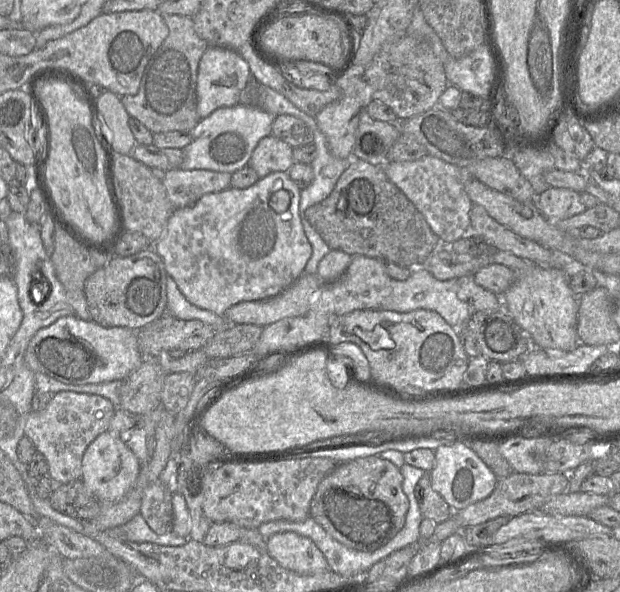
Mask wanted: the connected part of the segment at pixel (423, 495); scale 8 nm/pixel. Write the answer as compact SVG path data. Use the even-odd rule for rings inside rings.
M426 472L417 482L414 495L422 516L435 524L446 521L452 515L453 509L432 489L429 472Z

